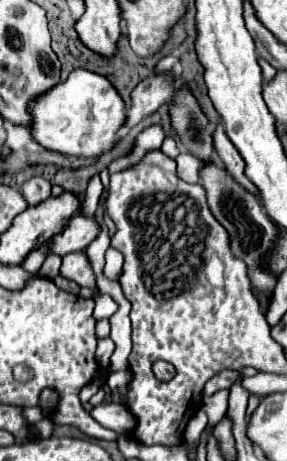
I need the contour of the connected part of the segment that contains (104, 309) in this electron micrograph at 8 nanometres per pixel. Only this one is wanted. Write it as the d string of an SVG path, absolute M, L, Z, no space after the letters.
M100 294L98 298L94 298L96 308L94 308L94 316L112 316L118 310L116 300L110 294Z

